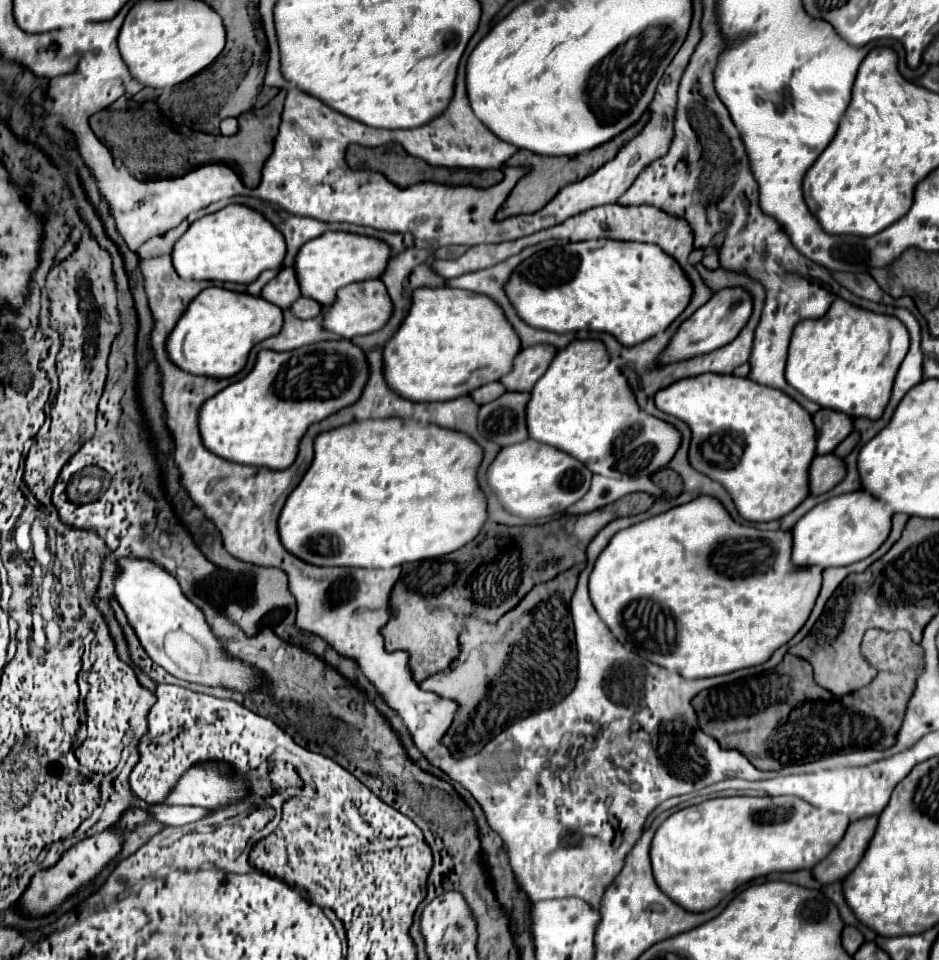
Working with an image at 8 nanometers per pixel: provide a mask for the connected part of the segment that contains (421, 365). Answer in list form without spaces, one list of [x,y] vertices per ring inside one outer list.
[[[420,287],[414,291],[408,317],[384,347],[384,373],[390,387],[396,389],[404,399],[450,401],[470,395],[474,389],[486,383],[500,381],[502,375],[512,371],[514,357],[520,349],[520,337],[504,317],[502,307],[494,299],[488,299],[488,295],[476,295],[472,291],[460,291],[452,287]]]

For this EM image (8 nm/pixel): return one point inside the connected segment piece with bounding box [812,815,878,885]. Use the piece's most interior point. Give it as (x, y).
(845, 856)

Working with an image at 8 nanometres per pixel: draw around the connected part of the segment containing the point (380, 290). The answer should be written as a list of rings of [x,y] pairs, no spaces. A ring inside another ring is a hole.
[[[368,279],[368,281],[358,281],[350,283],[348,287],[342,287],[338,291],[338,297],[332,305],[332,309],[324,315],[322,325],[336,333],[338,337],[358,337],[358,335],[368,335],[378,331],[388,323],[392,317],[392,299],[388,299],[388,291],[380,279]]]

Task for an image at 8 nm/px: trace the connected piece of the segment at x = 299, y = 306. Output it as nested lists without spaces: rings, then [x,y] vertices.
[[[302,297],[302,299],[296,299],[296,303],[292,303],[292,311],[300,319],[312,319],[322,311],[322,307],[318,303],[314,303],[314,299]]]

